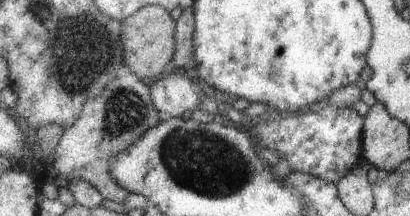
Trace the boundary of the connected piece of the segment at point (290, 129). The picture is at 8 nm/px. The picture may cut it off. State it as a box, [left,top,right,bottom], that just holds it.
[256,102,365,184]

